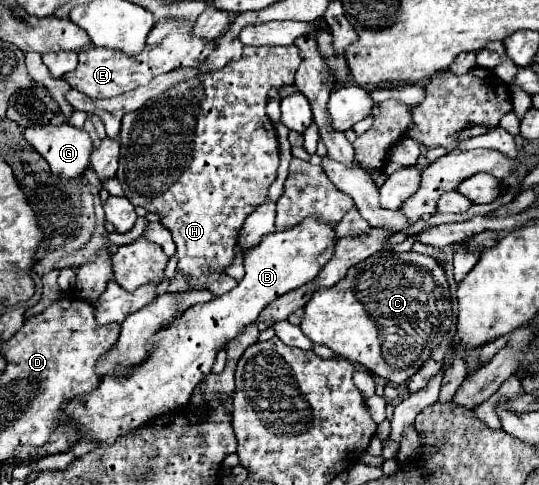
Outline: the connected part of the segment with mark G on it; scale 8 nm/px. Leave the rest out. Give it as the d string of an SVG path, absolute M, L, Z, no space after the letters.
M38 125L22 131L24 139L48 161L54 175L80 177L90 165L92 141L84 129L64 125Z

